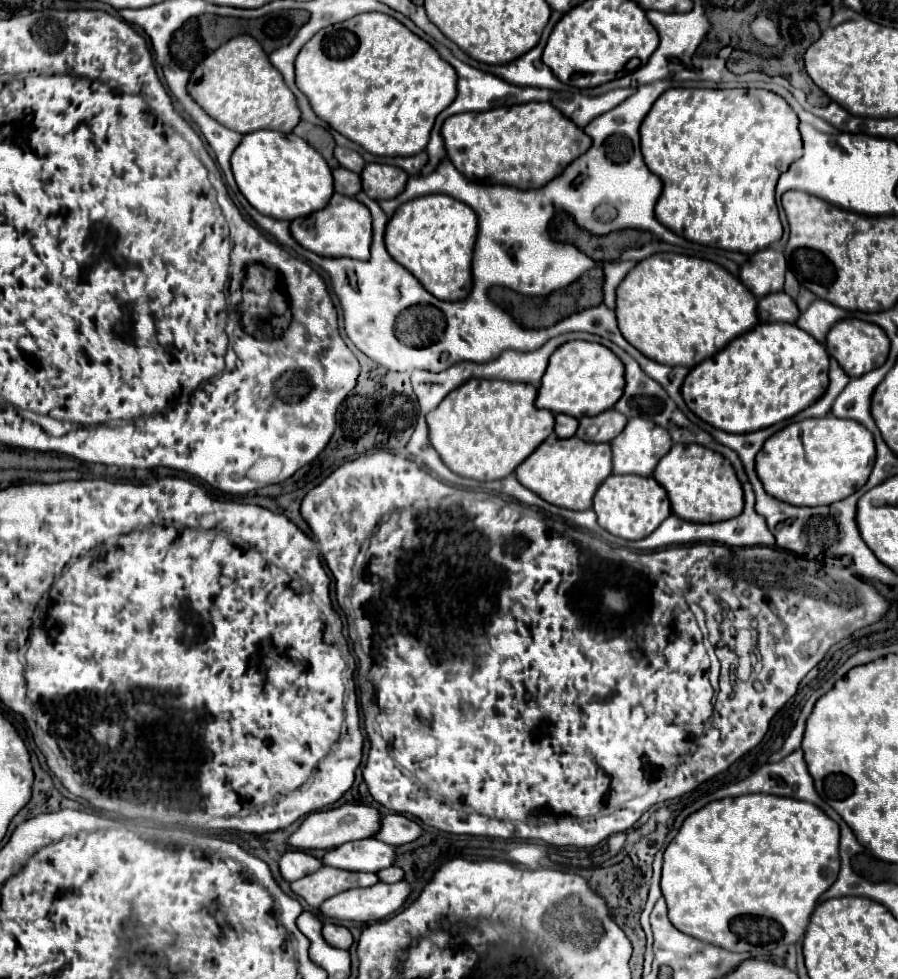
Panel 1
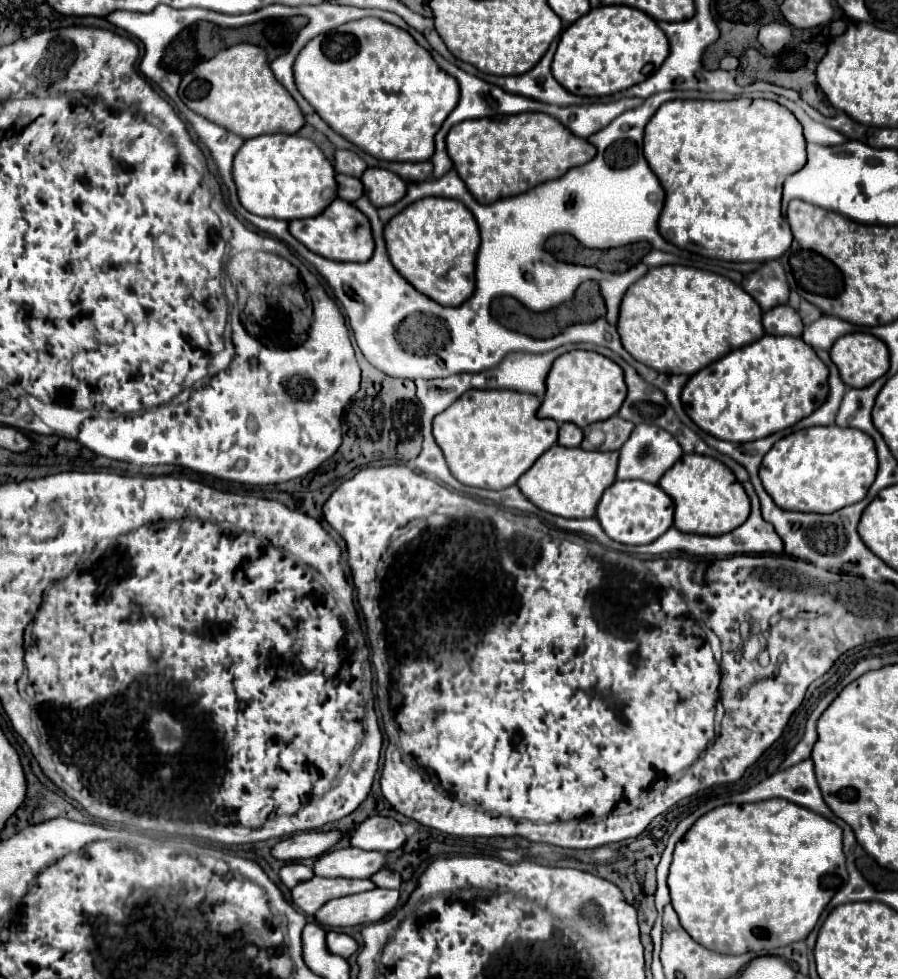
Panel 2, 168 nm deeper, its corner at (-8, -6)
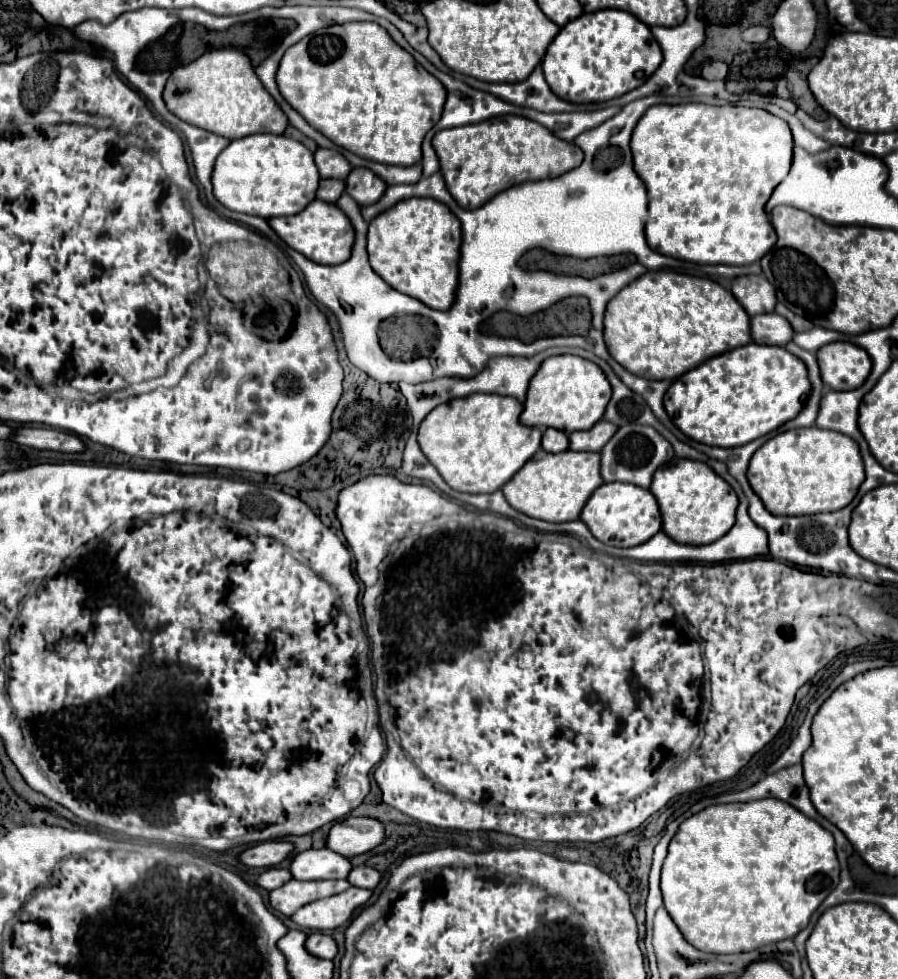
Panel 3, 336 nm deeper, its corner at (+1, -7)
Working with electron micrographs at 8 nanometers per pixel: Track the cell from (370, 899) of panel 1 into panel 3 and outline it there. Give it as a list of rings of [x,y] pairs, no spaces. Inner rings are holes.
[[[351,886],[349,890],[345,890],[341,894],[327,896],[327,898],[301,906],[291,916],[291,920],[297,926],[301,926],[303,930],[321,930],[321,932],[333,930],[333,928],[339,928],[341,924],[349,922],[353,916],[353,910],[365,906],[369,898],[371,898],[371,890]]]

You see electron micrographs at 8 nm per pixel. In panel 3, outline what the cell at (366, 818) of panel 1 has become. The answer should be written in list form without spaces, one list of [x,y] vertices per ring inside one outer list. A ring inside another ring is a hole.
[[[261,842],[243,850],[237,858],[241,864],[251,868],[271,868],[289,856],[293,844],[289,842]]]

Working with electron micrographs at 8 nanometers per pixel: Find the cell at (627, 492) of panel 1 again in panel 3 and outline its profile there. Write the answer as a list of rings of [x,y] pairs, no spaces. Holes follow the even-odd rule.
[[[625,482],[601,484],[583,506],[581,520],[587,522],[587,528],[599,542],[617,548],[639,546],[661,530],[661,512],[655,502],[655,496],[649,494],[649,490]]]

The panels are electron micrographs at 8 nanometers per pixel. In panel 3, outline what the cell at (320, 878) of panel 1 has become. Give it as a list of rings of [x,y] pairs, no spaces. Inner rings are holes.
[[[289,880],[281,888],[275,888],[269,892],[269,904],[285,914],[295,914],[303,904],[309,904],[313,900],[319,900],[323,896],[333,896],[339,892],[345,892],[351,884],[347,880],[319,880],[319,882],[299,882]]]

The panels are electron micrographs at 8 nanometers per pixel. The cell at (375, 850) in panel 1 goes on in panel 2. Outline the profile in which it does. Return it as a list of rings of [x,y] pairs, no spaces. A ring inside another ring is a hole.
[[[346,847],[346,849],[334,849],[320,855],[312,867],[314,873],[320,877],[370,879],[374,873],[386,867],[386,857],[380,851]]]

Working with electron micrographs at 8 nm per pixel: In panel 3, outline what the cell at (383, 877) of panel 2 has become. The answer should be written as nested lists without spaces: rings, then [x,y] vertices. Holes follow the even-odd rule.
[[[357,866],[349,872],[347,880],[351,882],[351,886],[357,886],[357,888],[367,888],[367,890],[373,890],[379,880],[381,880],[381,874],[375,870],[375,868],[369,868],[369,866]]]

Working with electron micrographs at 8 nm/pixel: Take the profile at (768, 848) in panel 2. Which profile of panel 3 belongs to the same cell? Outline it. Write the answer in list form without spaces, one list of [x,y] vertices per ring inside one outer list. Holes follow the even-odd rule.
[[[775,798],[753,800],[753,802],[745,802],[745,804],[717,804],[717,806],[709,806],[709,808],[701,810],[699,814],[693,814],[679,826],[677,834],[673,836],[673,840],[669,844],[669,854],[667,854],[667,858],[663,862],[663,870],[661,870],[661,892],[663,892],[663,902],[665,902],[669,916],[679,926],[679,930],[687,938],[687,942],[691,942],[697,950],[713,952],[713,954],[747,952],[747,950],[755,950],[763,944],[793,938],[797,932],[801,932],[807,926],[811,914],[819,908],[819,904],[827,898],[827,894],[837,884],[839,884],[839,862],[837,862],[835,842],[833,842],[831,832],[827,832],[815,820],[811,820],[805,814],[801,814],[799,810],[795,810],[791,804],[787,804],[783,800],[775,800]]]

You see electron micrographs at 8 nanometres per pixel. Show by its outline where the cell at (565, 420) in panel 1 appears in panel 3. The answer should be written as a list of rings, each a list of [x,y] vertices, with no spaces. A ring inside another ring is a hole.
[[[547,428],[543,432],[543,440],[541,440],[541,446],[543,450],[547,452],[565,452],[569,446],[567,446],[567,434],[561,432],[561,430],[555,430],[555,428]]]

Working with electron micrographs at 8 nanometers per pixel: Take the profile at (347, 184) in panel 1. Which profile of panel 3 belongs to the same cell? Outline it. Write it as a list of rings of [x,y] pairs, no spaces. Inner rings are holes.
[[[321,180],[317,188],[317,198],[323,202],[337,202],[343,194],[343,180]]]

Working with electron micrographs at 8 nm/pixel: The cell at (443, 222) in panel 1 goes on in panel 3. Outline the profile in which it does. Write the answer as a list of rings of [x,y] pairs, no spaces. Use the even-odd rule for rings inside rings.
[[[409,198],[401,200],[393,208],[381,212],[369,222],[367,232],[367,252],[371,268],[395,290],[421,300],[433,310],[449,310],[455,300],[455,290],[459,282],[459,248],[461,248],[461,224],[451,214],[451,210],[433,198]]]

